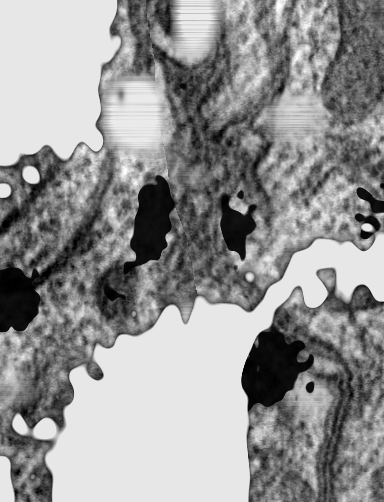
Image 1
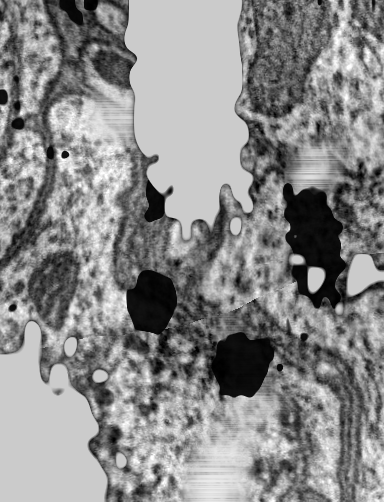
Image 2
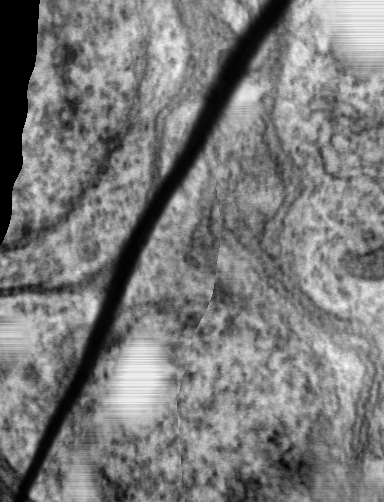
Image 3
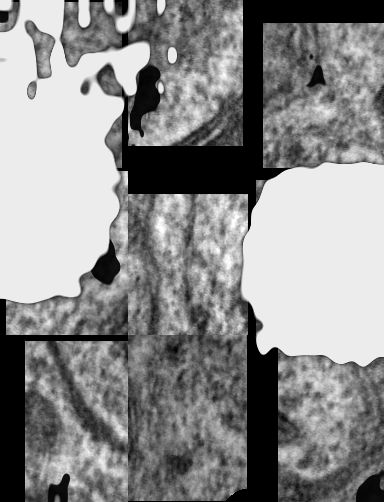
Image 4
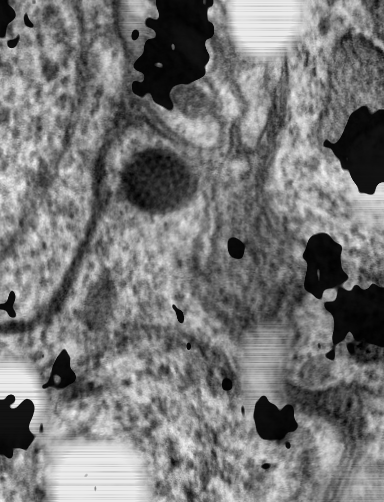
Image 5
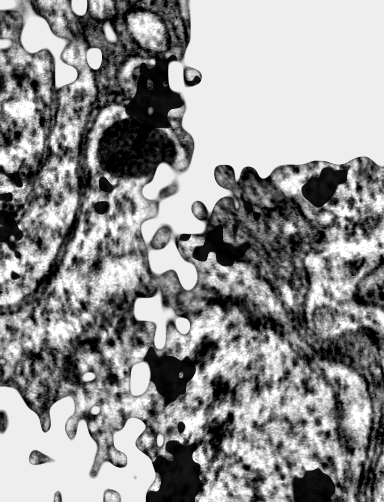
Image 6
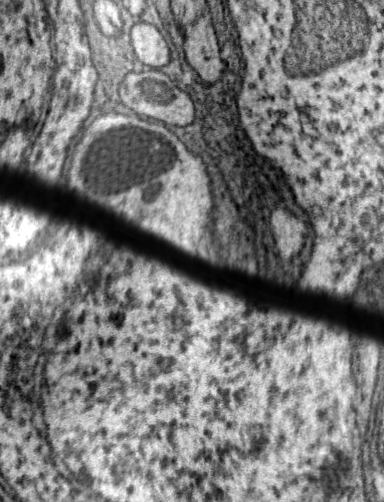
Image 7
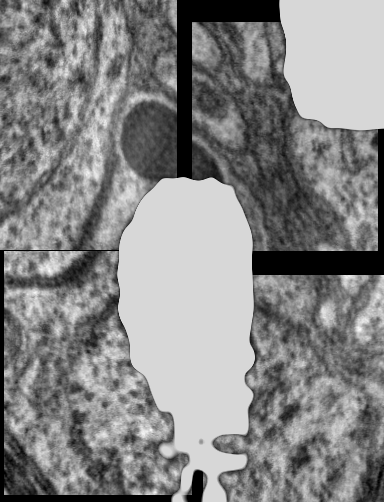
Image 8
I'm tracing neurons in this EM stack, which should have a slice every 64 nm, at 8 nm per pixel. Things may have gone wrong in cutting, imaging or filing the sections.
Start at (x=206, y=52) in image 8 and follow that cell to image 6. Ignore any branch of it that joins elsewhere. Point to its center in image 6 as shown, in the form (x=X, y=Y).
(x=149, y=31)

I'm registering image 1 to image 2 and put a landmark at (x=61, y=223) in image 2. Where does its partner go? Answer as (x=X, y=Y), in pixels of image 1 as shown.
(x=123, y=230)

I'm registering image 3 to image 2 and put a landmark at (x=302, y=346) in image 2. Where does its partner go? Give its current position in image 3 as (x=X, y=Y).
(x=321, y=314)

